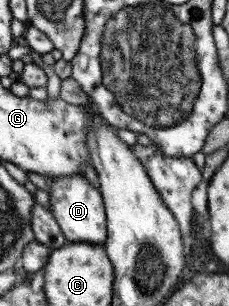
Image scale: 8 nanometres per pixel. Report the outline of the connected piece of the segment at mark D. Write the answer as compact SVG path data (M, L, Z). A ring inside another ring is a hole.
M80 174L51 179L47 182L49 211L67 242L103 245L106 237L105 212L99 189L92 187Z

